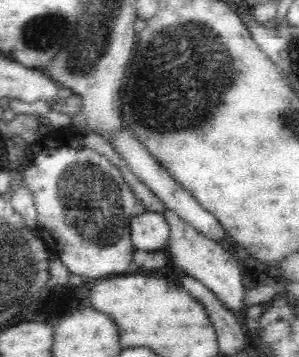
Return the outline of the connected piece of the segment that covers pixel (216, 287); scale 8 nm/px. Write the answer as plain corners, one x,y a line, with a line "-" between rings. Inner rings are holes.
165,209
164,217
170,228
165,252
169,255
171,268
183,271
185,274
198,279
219,298
225,307
233,311
238,317
240,311
247,307
243,304
245,288
241,283
239,261
233,257
233,253
229,253
227,246
208,239
173,211

